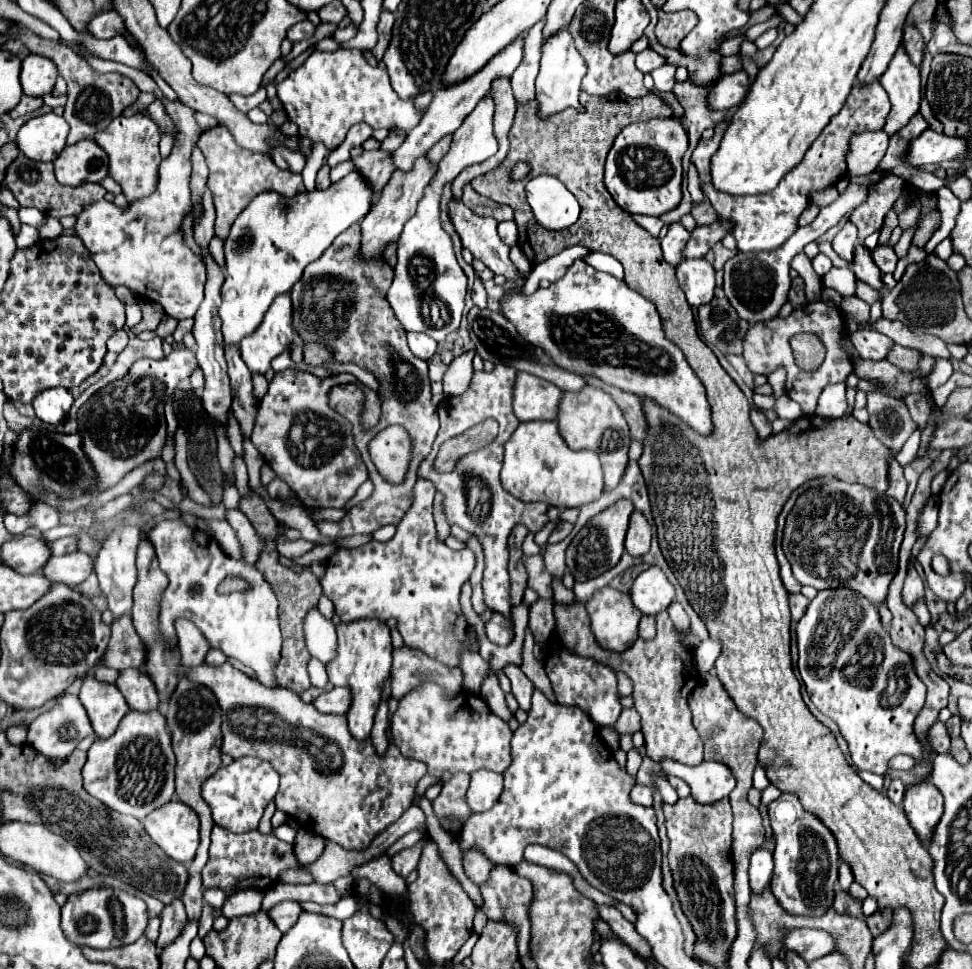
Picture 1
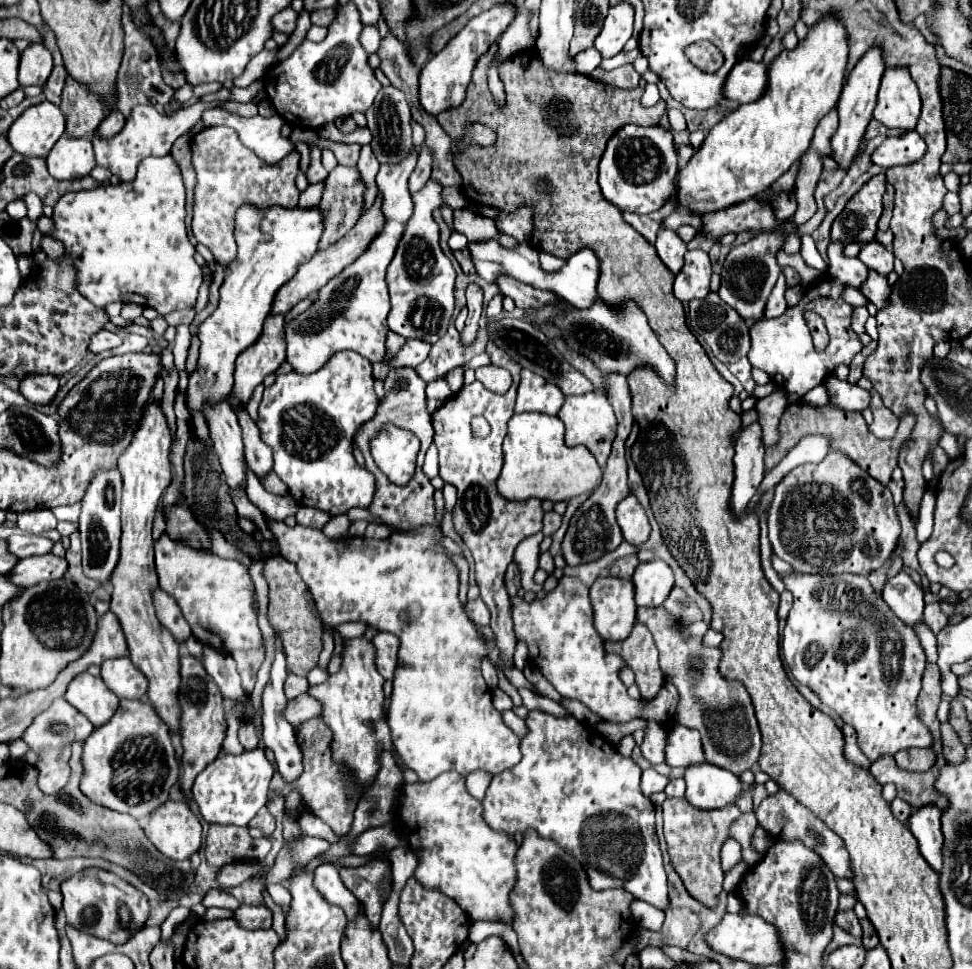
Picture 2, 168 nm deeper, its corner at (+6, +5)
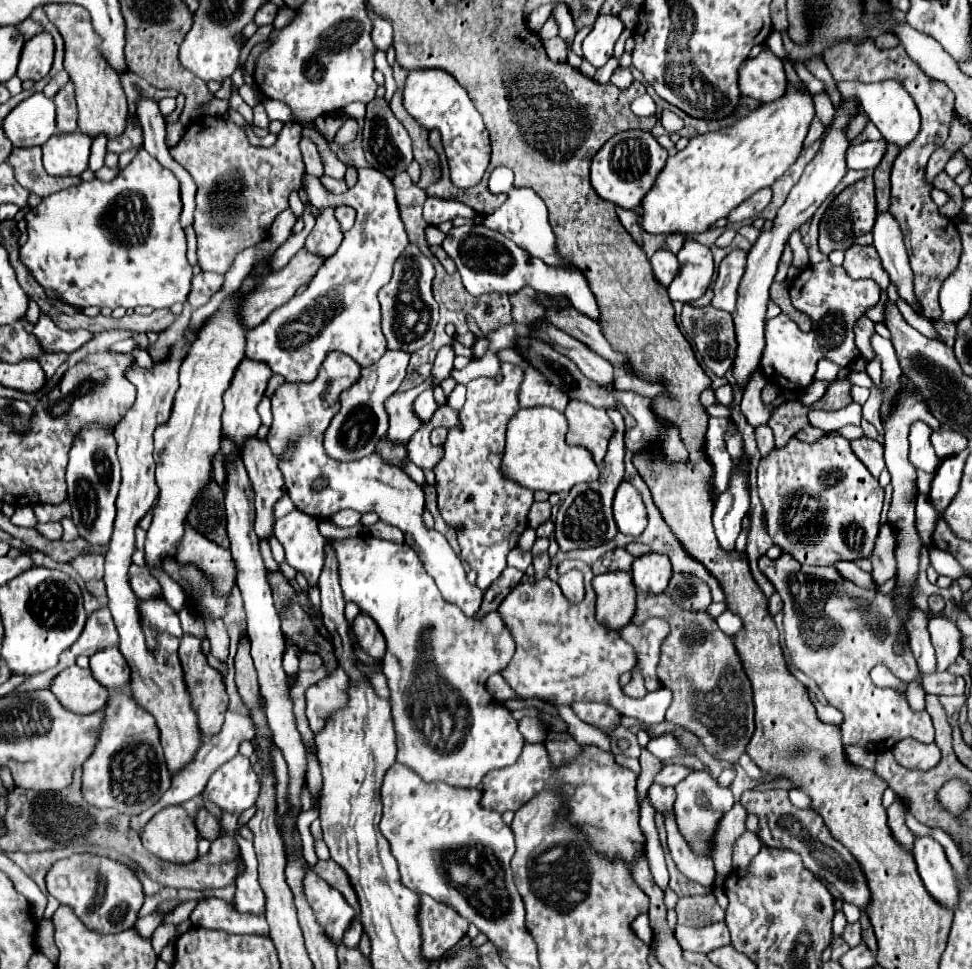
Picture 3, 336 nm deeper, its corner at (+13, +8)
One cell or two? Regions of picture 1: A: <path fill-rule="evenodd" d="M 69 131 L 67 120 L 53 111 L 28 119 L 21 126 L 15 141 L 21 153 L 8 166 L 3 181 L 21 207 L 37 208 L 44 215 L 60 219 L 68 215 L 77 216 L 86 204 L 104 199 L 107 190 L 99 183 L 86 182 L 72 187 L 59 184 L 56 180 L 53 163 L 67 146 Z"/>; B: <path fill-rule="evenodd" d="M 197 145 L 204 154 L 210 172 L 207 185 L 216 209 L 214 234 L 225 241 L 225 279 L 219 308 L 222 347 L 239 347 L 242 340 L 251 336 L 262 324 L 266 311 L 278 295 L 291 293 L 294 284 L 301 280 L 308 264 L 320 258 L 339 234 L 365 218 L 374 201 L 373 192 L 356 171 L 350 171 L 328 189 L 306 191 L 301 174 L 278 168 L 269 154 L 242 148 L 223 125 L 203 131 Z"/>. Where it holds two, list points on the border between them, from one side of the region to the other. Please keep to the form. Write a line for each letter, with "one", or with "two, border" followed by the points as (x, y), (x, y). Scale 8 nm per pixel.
A: two, border (21, 153), (38, 161), (53, 162)
B: two, border (305, 191), (291, 198), (284, 198), (274, 191), (258, 193), (233, 220), (225, 241)

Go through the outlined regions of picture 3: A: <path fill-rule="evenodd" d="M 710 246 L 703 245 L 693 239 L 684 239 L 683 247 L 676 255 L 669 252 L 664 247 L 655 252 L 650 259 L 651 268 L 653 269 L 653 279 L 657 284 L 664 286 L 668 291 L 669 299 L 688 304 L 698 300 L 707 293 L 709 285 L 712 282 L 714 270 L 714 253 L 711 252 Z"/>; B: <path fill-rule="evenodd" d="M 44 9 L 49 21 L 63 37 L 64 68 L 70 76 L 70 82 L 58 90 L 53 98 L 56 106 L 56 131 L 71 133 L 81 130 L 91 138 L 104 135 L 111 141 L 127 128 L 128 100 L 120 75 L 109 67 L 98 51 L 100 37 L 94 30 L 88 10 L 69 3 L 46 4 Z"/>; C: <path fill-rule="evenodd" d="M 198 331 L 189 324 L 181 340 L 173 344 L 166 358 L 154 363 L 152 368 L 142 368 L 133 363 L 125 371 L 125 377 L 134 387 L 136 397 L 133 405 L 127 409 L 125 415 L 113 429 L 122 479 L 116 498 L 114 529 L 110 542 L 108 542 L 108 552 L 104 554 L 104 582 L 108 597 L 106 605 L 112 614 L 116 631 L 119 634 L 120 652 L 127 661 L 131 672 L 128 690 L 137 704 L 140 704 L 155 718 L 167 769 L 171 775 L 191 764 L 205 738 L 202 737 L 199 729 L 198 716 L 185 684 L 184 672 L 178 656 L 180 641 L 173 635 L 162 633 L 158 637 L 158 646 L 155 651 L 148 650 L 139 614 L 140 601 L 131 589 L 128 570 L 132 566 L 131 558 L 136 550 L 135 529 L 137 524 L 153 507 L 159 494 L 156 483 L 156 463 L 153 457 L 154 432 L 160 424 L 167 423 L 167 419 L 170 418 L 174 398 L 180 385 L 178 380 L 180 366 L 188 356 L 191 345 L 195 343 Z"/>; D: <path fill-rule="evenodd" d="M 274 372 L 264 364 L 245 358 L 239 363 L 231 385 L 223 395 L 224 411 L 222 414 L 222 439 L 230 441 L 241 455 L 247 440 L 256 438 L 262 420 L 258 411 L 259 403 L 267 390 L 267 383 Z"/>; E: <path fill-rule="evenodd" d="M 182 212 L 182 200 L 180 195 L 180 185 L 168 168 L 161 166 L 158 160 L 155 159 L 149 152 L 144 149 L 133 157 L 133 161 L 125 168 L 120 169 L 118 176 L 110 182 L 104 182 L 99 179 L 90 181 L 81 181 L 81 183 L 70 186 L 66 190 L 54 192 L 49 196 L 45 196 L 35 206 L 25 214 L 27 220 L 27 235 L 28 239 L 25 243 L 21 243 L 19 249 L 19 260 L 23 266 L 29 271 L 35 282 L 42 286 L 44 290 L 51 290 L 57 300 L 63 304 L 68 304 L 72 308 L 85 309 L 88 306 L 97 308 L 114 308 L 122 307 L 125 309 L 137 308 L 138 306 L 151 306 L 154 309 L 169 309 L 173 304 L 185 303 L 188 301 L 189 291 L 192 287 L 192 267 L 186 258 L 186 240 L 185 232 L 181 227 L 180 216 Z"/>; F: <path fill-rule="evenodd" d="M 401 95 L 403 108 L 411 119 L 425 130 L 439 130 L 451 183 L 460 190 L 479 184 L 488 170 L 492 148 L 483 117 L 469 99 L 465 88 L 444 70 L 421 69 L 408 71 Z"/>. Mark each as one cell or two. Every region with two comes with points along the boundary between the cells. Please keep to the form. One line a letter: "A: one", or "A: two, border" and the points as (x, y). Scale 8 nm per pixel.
A: two, border (676, 254), (677, 272), (670, 281), (670, 284), (665, 288)
B: two, border (70, 80), (73, 85), (73, 96), (77, 108), (78, 129)
C: one
D: one
E: one
F: one

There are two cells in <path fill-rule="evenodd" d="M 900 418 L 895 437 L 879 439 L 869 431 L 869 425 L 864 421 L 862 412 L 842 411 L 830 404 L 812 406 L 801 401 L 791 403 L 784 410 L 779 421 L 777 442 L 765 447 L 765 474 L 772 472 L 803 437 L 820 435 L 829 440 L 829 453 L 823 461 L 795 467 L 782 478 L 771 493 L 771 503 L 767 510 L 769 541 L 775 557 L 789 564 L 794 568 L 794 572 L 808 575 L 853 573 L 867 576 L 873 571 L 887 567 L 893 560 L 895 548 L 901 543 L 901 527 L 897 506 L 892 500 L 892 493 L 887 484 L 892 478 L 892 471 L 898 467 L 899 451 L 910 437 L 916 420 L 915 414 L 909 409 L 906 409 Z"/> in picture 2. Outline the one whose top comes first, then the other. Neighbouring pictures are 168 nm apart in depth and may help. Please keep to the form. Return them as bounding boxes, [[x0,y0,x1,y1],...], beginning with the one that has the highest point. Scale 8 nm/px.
[[765,401,916,486],[767,451,901,576]]

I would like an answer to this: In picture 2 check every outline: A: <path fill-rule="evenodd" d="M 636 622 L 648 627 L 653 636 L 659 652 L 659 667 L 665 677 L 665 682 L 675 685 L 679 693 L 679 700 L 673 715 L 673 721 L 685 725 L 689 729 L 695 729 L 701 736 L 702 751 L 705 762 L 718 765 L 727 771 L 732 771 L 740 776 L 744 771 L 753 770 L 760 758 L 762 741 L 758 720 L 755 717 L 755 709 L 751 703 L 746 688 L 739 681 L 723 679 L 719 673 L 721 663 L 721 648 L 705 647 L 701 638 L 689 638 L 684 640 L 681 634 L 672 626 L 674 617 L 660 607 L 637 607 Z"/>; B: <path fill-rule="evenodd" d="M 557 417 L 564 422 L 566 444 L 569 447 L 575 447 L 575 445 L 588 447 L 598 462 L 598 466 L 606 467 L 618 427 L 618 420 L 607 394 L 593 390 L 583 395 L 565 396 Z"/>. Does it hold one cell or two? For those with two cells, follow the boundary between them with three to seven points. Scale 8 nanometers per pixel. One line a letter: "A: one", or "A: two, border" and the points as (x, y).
A: one
B: one

